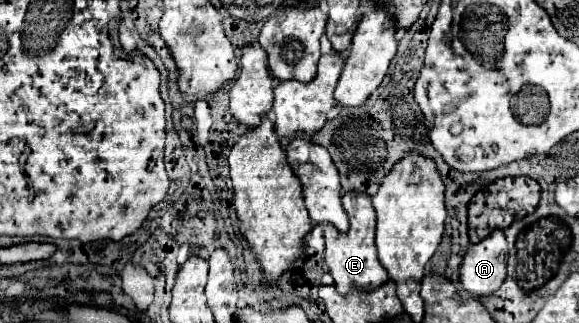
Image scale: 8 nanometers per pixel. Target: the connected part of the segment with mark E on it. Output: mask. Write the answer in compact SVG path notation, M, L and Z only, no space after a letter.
M349 191L343 195L343 207L349 215L351 227L349 231L339 231L333 225L325 225L325 263L333 273L335 285L339 293L349 293L351 287L361 287L371 291L383 285L389 275L377 259L375 249L375 209L371 205L371 197L363 191Z

